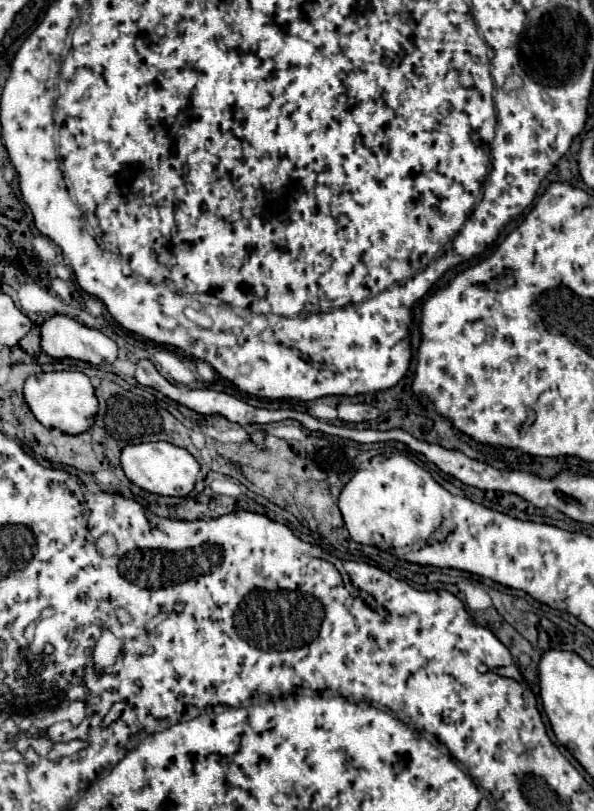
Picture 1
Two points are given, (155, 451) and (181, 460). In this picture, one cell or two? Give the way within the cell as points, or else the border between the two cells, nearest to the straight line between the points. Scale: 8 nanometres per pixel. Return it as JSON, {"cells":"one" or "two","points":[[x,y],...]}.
{"cells":"one","points":[[156,454]]}

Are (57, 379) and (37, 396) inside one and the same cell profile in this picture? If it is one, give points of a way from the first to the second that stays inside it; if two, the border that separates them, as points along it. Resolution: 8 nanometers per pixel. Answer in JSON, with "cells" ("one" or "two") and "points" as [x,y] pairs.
{"cells":"one","points":[[51,394]]}

